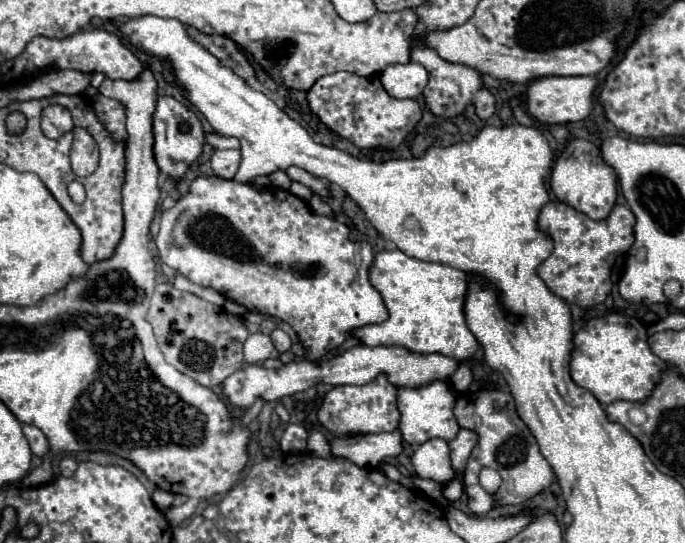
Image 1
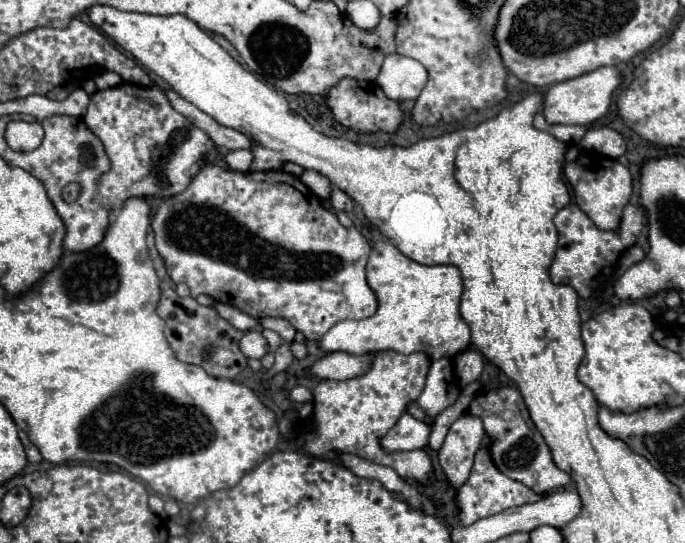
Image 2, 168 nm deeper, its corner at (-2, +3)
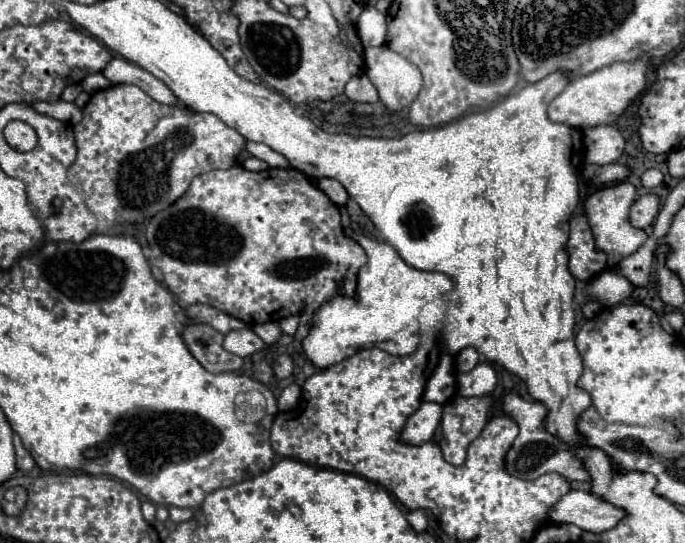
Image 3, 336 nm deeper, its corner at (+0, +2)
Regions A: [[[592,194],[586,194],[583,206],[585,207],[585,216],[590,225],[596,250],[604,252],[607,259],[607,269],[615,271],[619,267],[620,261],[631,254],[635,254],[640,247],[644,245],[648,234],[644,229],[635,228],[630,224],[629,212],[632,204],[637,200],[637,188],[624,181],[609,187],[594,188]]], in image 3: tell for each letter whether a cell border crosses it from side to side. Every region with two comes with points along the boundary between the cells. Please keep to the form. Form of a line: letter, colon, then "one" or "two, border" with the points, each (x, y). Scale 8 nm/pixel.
A: one

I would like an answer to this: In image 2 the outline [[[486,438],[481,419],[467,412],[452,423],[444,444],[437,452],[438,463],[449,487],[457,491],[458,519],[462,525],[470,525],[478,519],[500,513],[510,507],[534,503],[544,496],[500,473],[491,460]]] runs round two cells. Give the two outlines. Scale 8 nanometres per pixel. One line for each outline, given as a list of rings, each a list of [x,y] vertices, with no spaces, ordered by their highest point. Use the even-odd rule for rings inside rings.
[[[468,412],[452,423],[437,452],[438,463],[451,489],[458,491],[467,481],[475,455],[481,446],[486,445],[486,438],[481,419]]]
[[[486,445],[478,449],[474,458],[472,471],[467,481],[459,487],[456,495],[459,509],[458,519],[462,525],[470,525],[478,521],[478,519],[500,513],[500,511],[504,511],[510,507],[534,503],[543,499],[544,496],[543,494],[535,493],[535,491],[532,491],[532,489],[523,485],[523,483],[514,481],[506,477],[505,474],[500,473],[497,467],[494,466]]]

